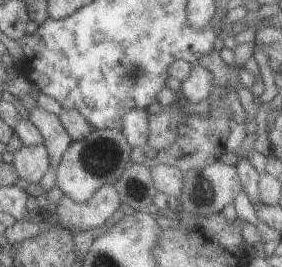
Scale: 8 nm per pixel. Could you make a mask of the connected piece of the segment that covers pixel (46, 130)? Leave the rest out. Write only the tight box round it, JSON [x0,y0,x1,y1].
[27,106,72,167]

